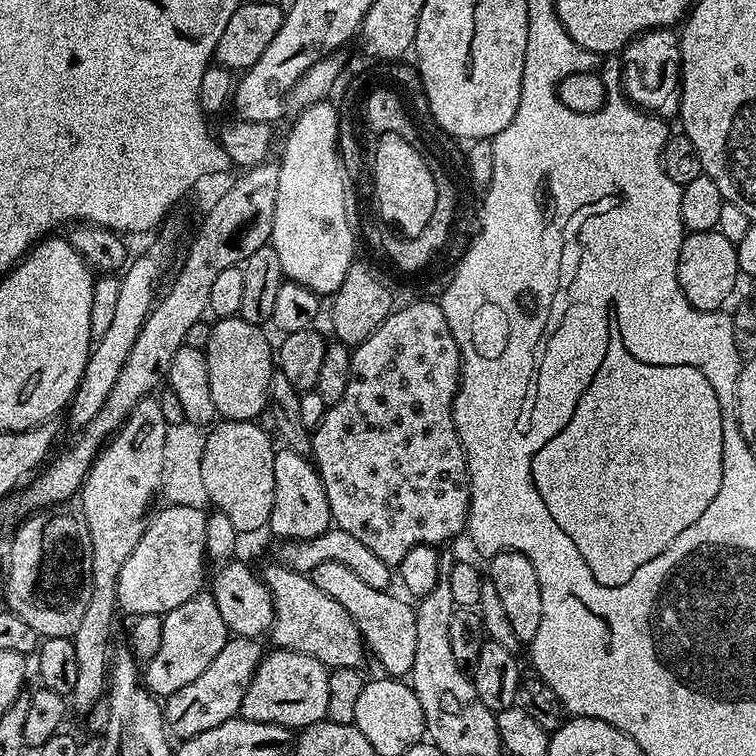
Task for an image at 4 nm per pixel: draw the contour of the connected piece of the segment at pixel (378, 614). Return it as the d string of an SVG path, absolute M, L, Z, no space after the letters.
M324 562L312 569L308 575L320 590L326 592L342 604L363 634L367 651L378 660L387 675L402 678L409 675L414 664L415 643L417 641L417 618L410 603L392 595L391 591L378 591L351 573L338 562Z

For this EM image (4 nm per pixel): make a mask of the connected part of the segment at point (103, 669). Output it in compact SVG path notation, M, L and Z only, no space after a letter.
M145 398L138 402L138 406L134 406L134 410L124 420L124 424L120 429L112 433L107 444L100 449L100 452L96 455L96 461L90 466L88 471L88 477L84 479L84 485L80 487L78 493L78 501L80 500L79 511L82 513L86 526L88 527L88 533L90 534L90 542L92 543L92 567L90 569L90 587L88 590L88 605L86 610L82 613L82 622L78 622L78 630L73 634L70 639L74 642L74 651L78 658L78 682L74 682L74 690L70 697L70 708L73 713L75 712L88 712L96 703L101 703L102 697L106 692L106 685L108 682L108 661L110 659L110 643L108 639L112 636L112 623L115 622L116 616L118 617L118 605L116 602L116 579L118 574L122 570L122 566L126 566L126 558L130 558L130 554L134 550L134 546L138 546L138 542L142 538L142 534L148 529L148 522L150 519L150 513L153 511L152 503L157 503L160 496L160 483L162 482L162 446L164 446L166 439L166 432L168 428L166 418L162 418L162 406L159 399Z

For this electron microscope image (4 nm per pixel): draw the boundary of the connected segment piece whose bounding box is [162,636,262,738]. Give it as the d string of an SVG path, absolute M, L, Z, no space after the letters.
M232 636L226 646L218 650L214 662L210 662L194 682L166 697L162 704L164 722L173 737L197 736L206 730L214 730L214 726L222 726L222 722L237 719L242 698L246 698L246 690L260 665L260 643L259 639L251 636Z

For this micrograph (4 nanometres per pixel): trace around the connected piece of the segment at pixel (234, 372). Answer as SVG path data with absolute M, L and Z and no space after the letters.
M239 315L220 318L212 324L206 349L210 394L217 413L225 420L255 421L257 414L268 407L268 387L274 371L274 348L268 345L261 329L241 320Z

